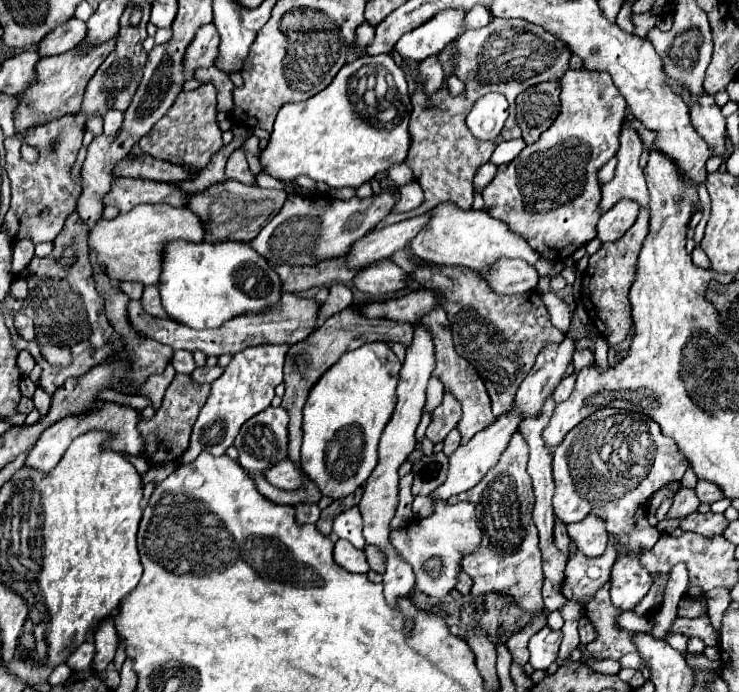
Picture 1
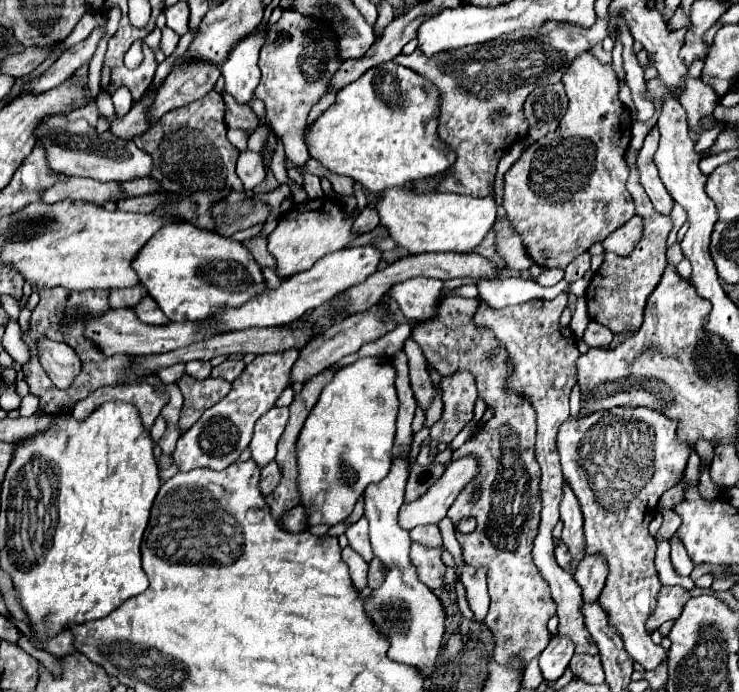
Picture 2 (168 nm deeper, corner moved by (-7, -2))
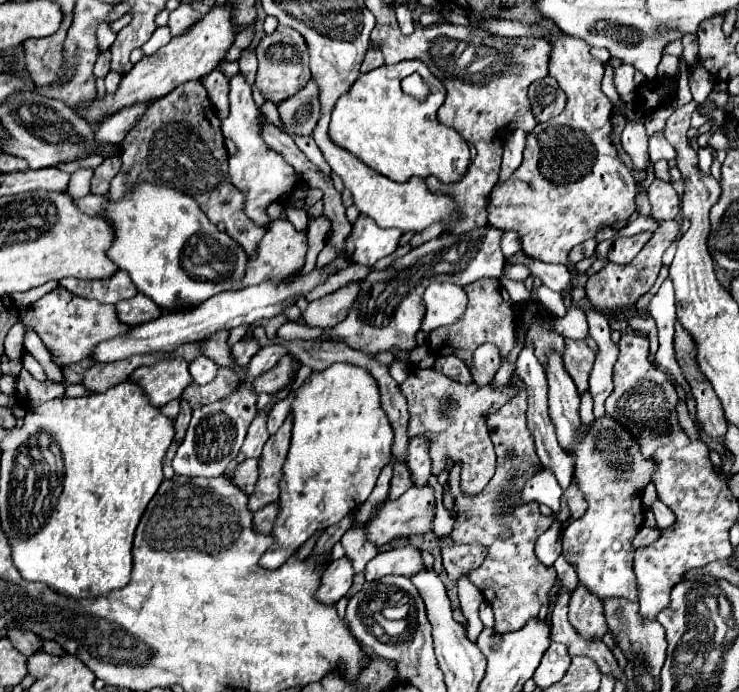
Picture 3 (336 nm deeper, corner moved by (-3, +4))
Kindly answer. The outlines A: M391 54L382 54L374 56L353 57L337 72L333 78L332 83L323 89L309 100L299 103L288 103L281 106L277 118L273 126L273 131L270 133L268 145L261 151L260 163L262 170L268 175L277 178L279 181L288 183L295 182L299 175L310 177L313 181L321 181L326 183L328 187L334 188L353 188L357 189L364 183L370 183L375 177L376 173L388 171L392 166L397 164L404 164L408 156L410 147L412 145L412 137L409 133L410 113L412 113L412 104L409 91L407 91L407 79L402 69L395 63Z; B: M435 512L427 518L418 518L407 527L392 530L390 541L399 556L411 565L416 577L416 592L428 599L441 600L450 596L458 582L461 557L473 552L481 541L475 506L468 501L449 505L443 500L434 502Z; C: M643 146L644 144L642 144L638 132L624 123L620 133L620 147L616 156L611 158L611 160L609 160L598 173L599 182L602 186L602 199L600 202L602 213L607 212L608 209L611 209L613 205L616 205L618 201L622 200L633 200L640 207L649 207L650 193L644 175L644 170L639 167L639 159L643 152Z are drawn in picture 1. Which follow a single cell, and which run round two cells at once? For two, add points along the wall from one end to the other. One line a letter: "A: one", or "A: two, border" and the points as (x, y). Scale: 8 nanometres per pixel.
A: one
B: one
C: two, border (615, 156), (617, 161), (614, 174), (602, 186)

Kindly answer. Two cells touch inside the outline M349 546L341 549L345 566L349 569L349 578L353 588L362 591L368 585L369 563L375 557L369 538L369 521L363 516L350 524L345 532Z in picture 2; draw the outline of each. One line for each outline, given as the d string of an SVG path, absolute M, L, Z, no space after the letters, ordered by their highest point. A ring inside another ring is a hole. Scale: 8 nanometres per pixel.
M363 516L359 521L350 524L346 528L345 535L352 550L360 554L367 563L371 563L375 555L370 544L369 521L367 517Z
M350 546L341 549L341 556L345 566L348 566L353 588L362 591L368 585L369 563L360 554L353 551Z

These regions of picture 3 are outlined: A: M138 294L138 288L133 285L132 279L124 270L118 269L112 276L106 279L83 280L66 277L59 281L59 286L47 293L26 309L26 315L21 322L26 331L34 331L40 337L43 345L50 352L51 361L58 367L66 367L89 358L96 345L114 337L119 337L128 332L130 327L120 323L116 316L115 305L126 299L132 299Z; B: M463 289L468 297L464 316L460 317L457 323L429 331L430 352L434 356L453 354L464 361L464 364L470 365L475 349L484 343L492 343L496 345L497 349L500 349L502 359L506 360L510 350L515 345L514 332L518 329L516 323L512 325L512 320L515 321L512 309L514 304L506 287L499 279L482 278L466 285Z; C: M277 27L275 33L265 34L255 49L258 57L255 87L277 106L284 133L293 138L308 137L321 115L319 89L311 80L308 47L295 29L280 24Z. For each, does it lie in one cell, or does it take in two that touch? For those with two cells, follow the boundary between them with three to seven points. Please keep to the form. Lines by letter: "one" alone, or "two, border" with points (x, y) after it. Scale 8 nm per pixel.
A: two, border (59, 286), (73, 294), (111, 303), (114, 306)
B: one
C: two, border (310, 80), (299, 90), (276, 105)

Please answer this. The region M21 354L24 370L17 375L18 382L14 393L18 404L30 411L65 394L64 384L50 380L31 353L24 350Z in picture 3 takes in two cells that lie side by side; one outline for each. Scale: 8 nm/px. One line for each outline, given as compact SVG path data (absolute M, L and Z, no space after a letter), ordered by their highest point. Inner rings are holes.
M24 350L21 354L21 362L24 364L24 369L29 371L29 373L34 376L34 379L44 383L50 381L42 365L40 365L37 359L32 357L31 353Z
M25 369L19 373L14 395L17 396L18 404L27 411L37 409L43 403L65 394L63 383L57 383L54 380L46 383L38 381Z

